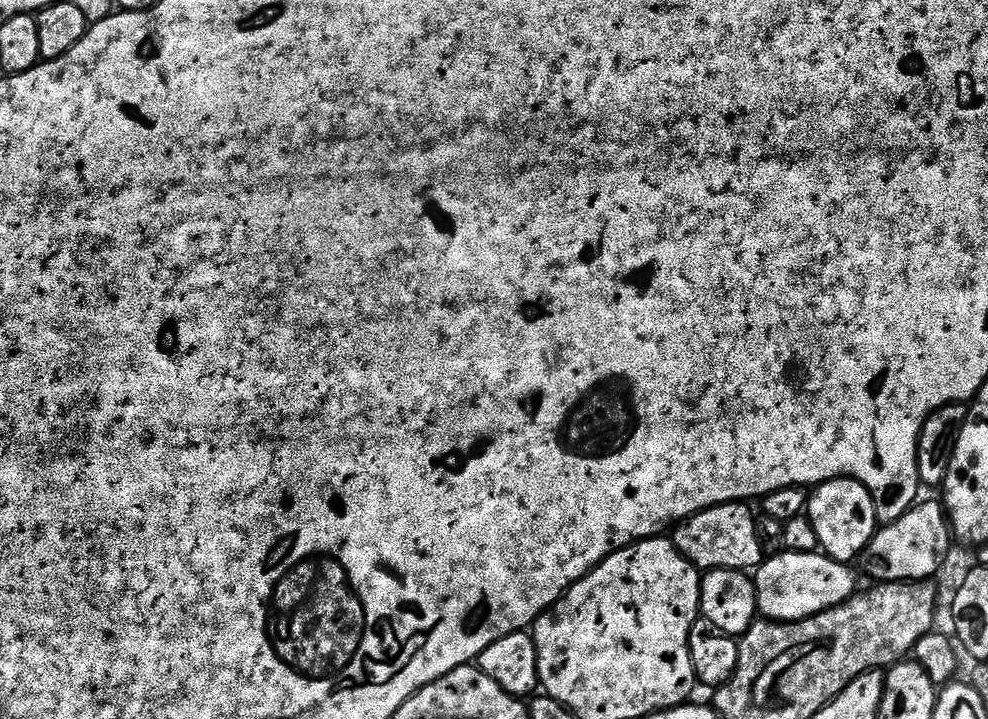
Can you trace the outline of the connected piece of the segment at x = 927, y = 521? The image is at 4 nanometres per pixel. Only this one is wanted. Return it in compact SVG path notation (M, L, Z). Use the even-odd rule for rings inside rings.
M939 499L928 500L909 508L902 518L877 527L862 553L862 561L873 581L906 584L909 580L932 580L953 547L954 537L943 503Z

